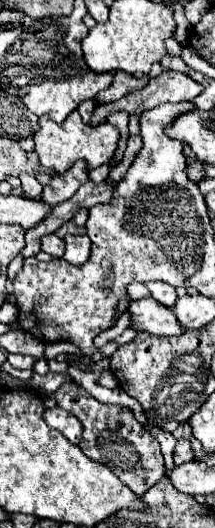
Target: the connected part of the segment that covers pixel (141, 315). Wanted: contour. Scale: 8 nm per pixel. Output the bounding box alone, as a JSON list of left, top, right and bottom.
[128,297,186,337]

